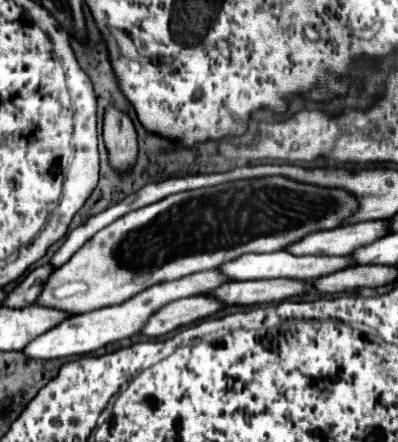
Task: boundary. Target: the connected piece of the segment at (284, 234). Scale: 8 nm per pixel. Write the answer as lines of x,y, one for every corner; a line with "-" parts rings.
284,176
238,180
212,188
172,194
160,202
154,202
152,206
128,212
110,226
102,228
64,266
56,268
48,276
46,284
42,286
42,292
36,298
36,304
42,308
56,308
68,314
80,314
90,312
92,308
120,304
152,284
218,268
220,264
234,260
246,252
276,252
304,238
310,232
336,228
346,216
356,210
356,206
358,204
354,196
344,190
300,184

